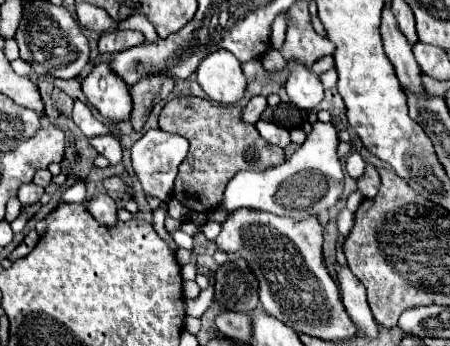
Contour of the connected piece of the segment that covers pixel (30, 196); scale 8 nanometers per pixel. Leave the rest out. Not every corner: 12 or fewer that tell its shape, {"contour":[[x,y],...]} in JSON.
{"contour":[[34,182],[22,184],[18,200],[34,204],[44,194],[44,188]]}

